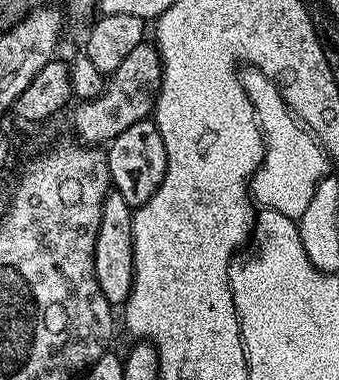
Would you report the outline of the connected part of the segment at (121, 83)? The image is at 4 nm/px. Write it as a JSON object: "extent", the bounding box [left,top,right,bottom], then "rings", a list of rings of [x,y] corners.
{"extent":[75,40,163,144],"rings":[[[144,40],[137,48],[133,48],[133,52],[129,52],[121,68],[109,75],[103,93],[78,103],[75,130],[83,137],[80,139],[87,144],[107,144],[112,138],[121,136],[121,132],[125,132],[125,128],[130,128],[132,124],[148,121],[155,112],[162,75],[163,65],[158,50],[150,41]]]}

